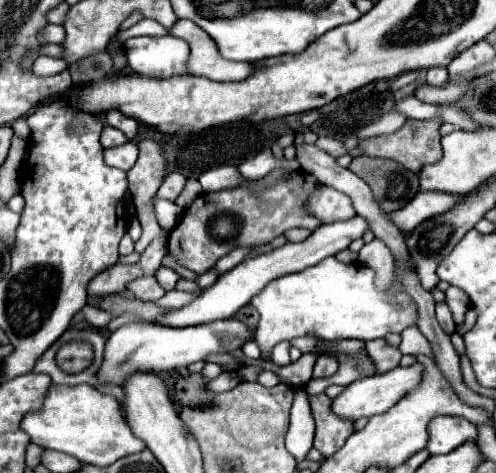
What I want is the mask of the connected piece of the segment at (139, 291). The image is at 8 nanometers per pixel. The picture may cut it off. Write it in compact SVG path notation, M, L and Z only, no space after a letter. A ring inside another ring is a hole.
M148 275L148 277L140 277L136 281L132 281L128 285L128 289L140 299L140 301L154 301L154 299L160 299L164 297L164 289L162 285L156 281L154 275Z

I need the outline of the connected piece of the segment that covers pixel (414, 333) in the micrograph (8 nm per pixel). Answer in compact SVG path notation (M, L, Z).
M408 327L408 329L402 331L400 351L402 351L402 353L408 353L408 355L426 355L426 357L434 357L428 339L420 333L418 327Z

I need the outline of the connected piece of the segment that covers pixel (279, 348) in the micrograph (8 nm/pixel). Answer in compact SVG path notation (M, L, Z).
M288 341L278 343L278 345L274 347L274 351L272 351L272 361L274 361L276 365L286 365L286 361L290 359L290 357L288 357L288 349L290 349L290 343L288 343Z

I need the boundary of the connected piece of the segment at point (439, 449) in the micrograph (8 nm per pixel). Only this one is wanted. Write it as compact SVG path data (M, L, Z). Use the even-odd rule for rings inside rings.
M436 417L436 419L432 419L428 425L430 441L428 441L426 449L432 455L450 453L464 443L476 441L476 437L478 437L476 425L466 419L460 419L460 417ZM436 419L452 419L456 423L444 423L444 421L436 421Z

